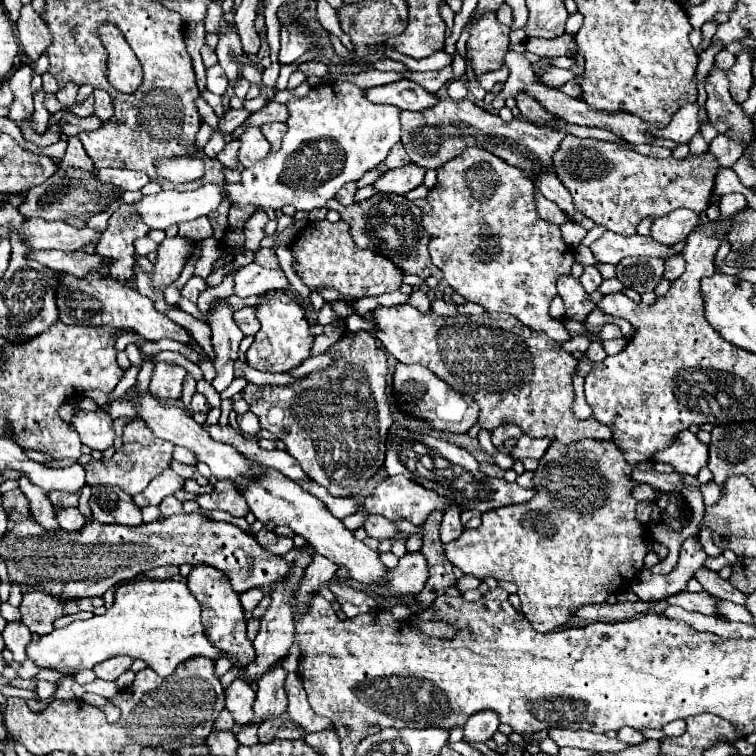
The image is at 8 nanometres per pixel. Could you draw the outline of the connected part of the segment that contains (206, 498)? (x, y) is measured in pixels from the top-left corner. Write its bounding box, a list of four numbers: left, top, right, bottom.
[174,480,250,516]

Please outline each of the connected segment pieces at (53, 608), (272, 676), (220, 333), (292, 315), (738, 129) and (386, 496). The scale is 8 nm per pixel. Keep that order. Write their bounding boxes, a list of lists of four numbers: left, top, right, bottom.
[[20,592,64,634],[254,662,288,722],[210,302,244,392],[246,290,312,372],[706,68,752,148],[362,476,454,526]]

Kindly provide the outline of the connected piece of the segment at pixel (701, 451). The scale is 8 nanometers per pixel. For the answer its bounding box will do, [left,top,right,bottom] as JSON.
[654,430,708,476]

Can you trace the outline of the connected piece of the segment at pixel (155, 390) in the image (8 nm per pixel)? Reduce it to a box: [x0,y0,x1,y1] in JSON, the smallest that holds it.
[150,362,186,400]

